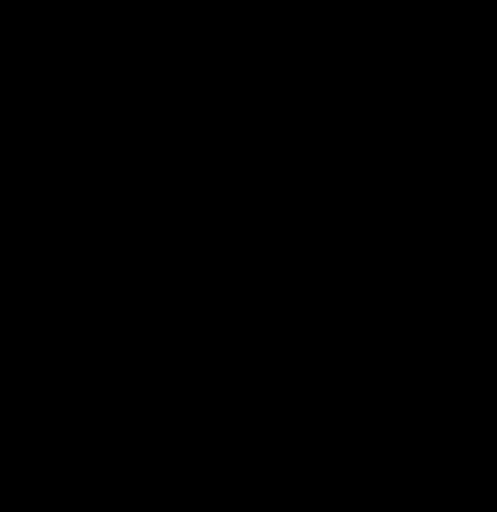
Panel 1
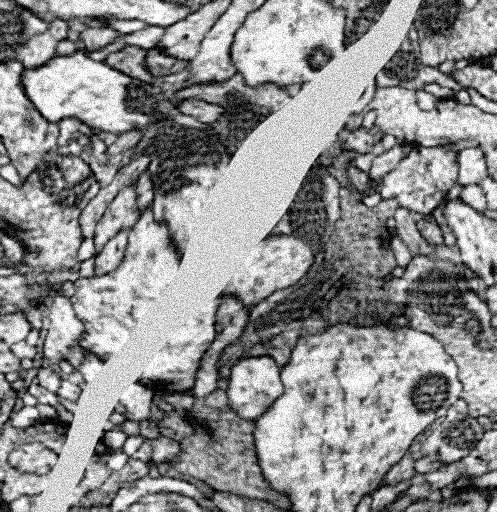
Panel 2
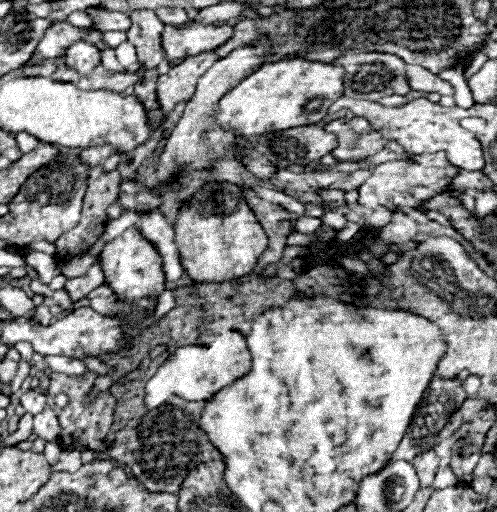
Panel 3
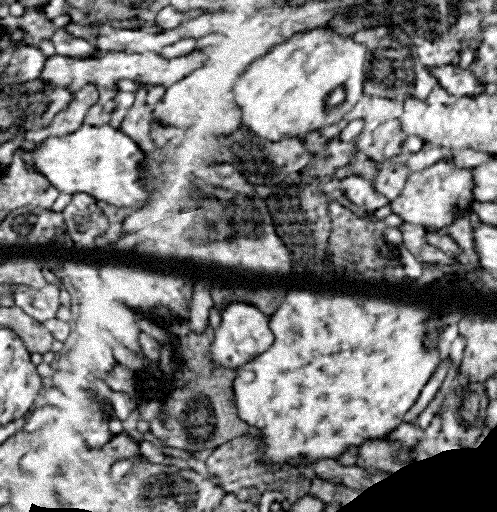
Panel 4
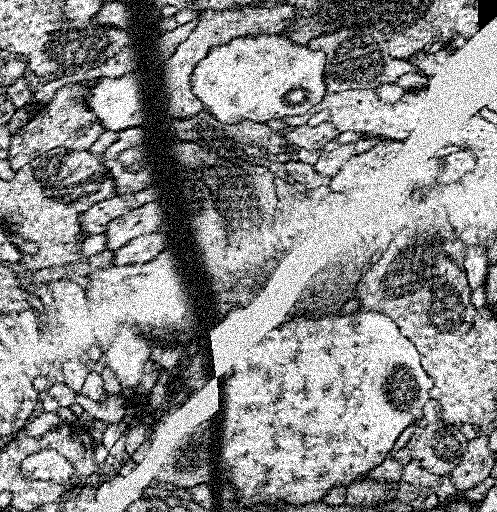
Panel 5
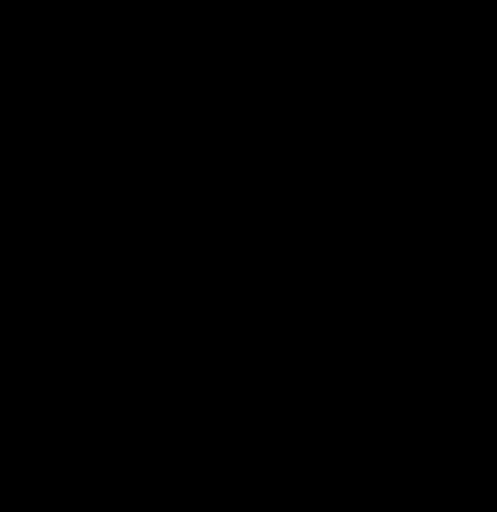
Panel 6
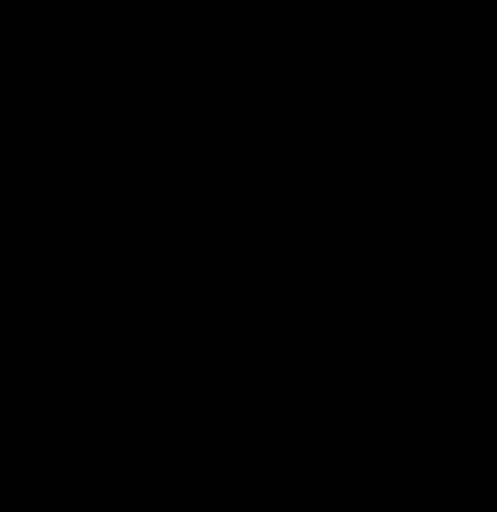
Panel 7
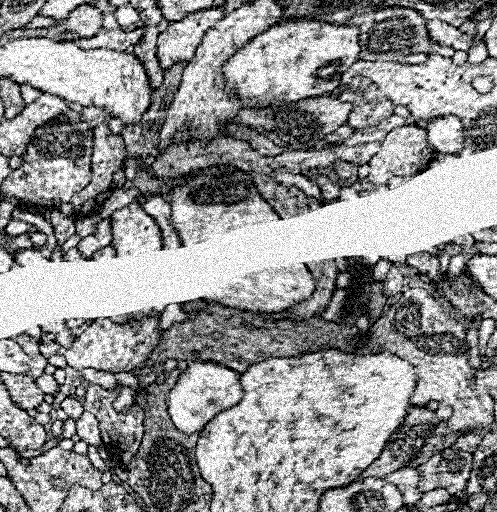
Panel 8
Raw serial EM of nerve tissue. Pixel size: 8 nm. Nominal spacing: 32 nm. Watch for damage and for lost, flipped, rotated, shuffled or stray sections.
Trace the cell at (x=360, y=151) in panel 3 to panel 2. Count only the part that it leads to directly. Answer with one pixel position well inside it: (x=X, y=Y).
(x=363, y=142)

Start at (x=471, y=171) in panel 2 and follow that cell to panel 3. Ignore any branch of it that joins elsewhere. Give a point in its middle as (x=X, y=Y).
(x=464, y=152)

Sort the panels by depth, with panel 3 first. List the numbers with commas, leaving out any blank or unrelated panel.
3, 8, 4, 5, 2

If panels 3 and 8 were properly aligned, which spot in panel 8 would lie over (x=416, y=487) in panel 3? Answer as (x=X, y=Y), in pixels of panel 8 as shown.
(x=399, y=503)

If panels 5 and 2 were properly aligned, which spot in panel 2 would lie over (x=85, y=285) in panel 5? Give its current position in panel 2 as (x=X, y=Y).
(x=72, y=291)

